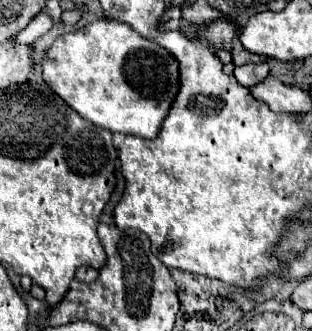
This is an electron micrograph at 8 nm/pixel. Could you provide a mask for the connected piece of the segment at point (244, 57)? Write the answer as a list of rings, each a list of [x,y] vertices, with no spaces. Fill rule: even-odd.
[[[235,36],[235,48],[231,50],[231,56],[233,56],[233,64],[235,64],[235,66],[243,66],[243,64],[249,64],[249,62],[259,64],[259,62],[265,62],[265,60],[267,60],[267,58],[263,58],[263,56],[257,56],[257,54],[247,52],[247,50],[241,46],[241,42],[239,42],[237,36]]]

